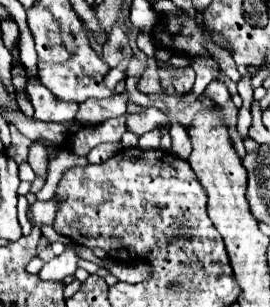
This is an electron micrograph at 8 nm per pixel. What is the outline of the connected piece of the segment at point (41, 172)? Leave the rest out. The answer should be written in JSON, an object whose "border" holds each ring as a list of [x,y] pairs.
{"border":[[[34,142],[30,146],[28,160],[30,160],[30,166],[36,172],[36,176],[40,180],[46,180],[46,176],[48,176],[48,154],[46,154],[46,148],[40,142]]]}

